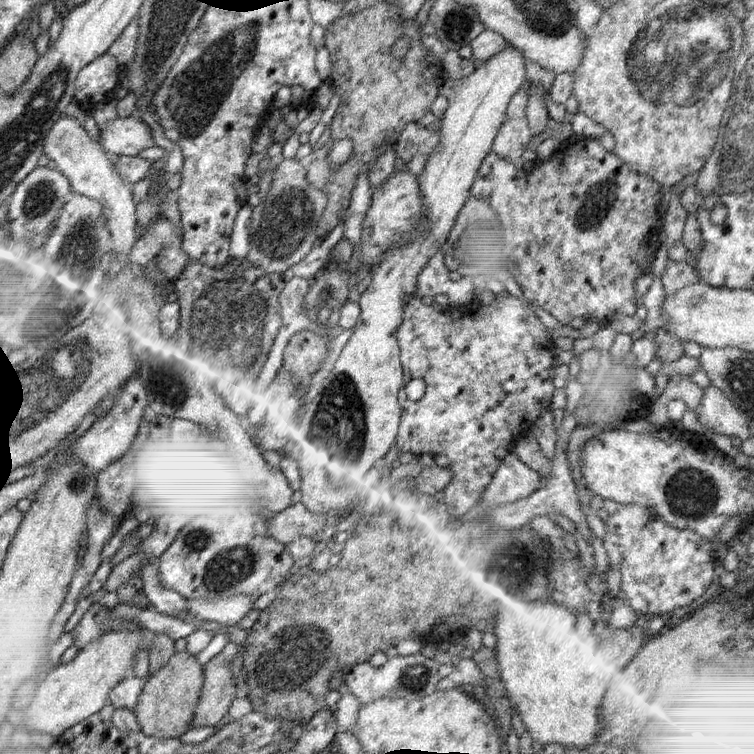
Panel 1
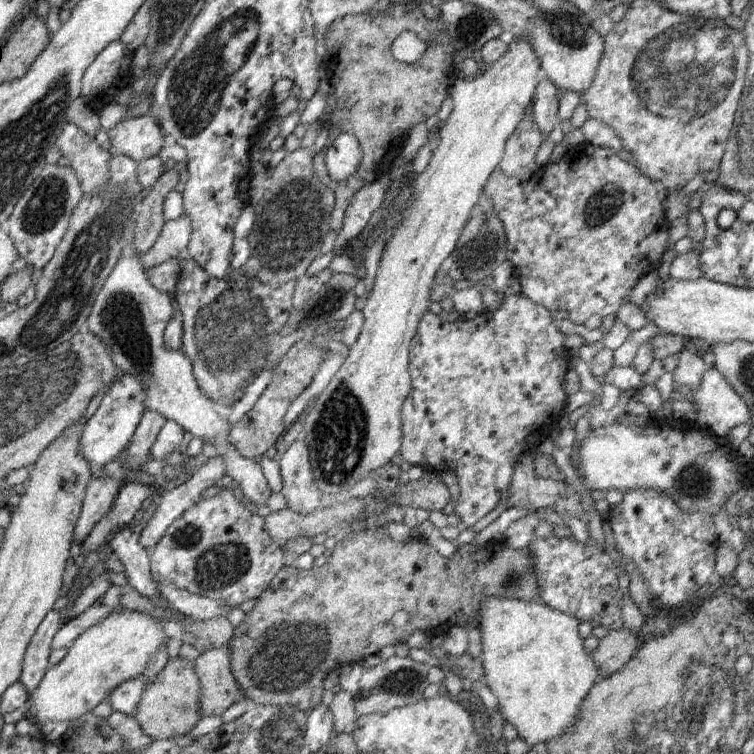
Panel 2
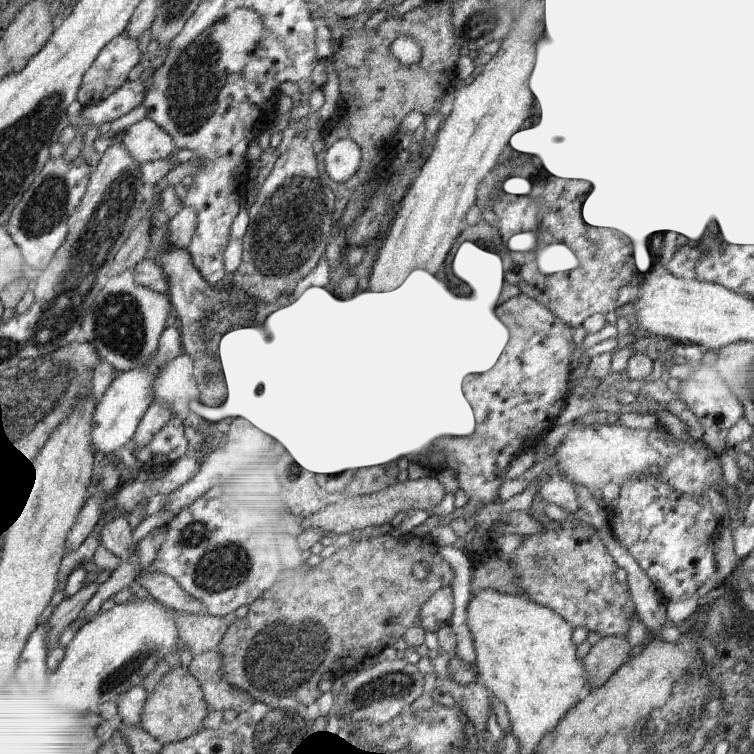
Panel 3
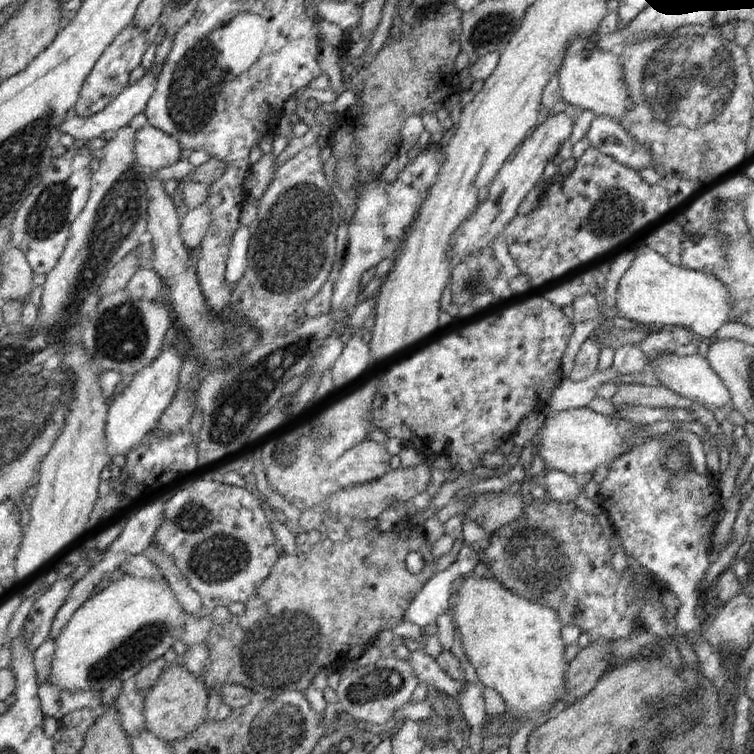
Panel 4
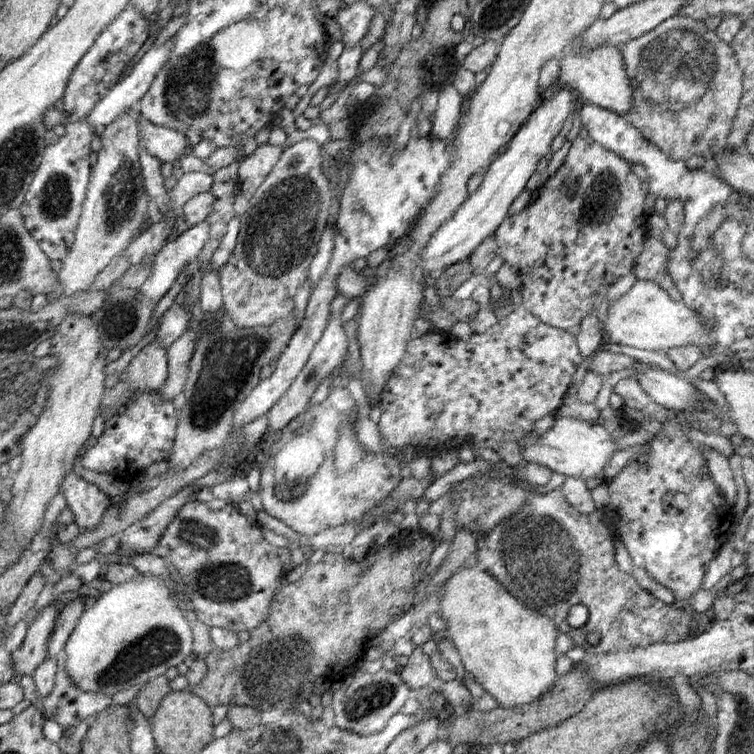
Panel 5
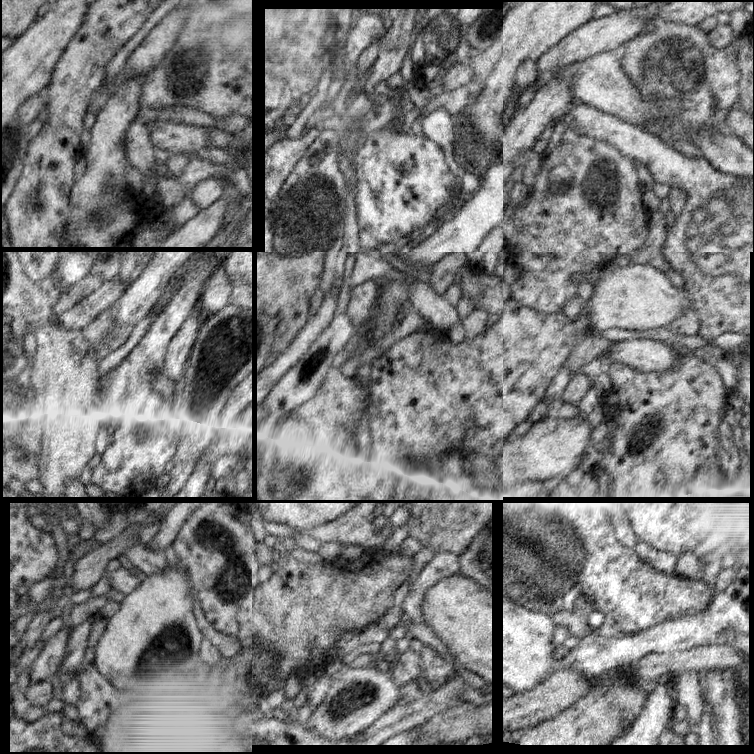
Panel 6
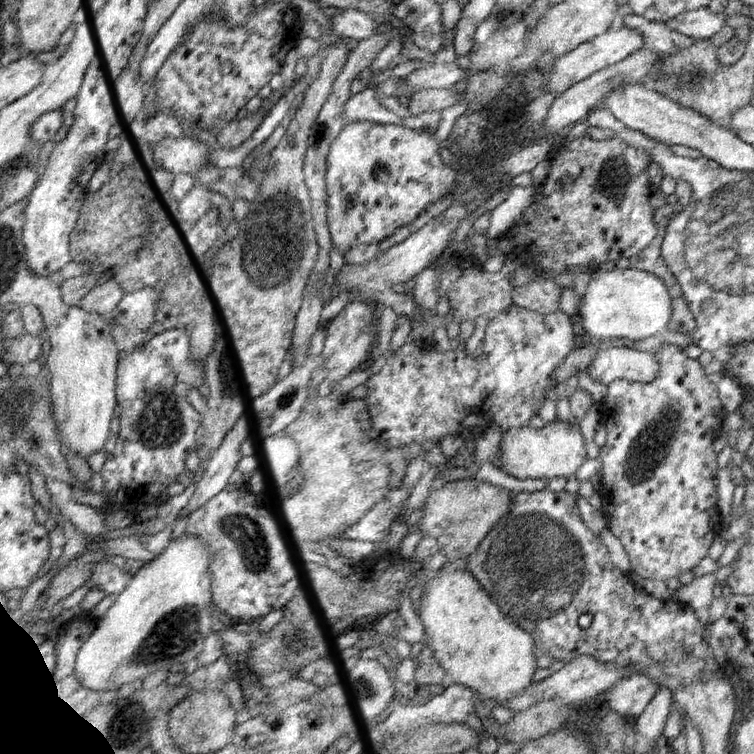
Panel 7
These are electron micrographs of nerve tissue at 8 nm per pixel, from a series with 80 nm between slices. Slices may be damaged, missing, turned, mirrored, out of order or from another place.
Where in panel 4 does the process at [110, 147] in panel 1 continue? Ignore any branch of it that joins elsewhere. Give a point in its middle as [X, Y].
[154, 150]

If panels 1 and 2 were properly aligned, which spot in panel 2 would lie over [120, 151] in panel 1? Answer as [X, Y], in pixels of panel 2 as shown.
[127, 151]

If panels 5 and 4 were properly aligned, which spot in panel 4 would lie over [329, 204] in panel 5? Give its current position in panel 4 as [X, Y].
[337, 213]

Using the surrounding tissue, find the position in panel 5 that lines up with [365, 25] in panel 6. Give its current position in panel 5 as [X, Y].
[361, 19]

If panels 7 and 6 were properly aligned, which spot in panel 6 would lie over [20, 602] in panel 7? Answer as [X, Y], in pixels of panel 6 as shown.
[37, 597]

